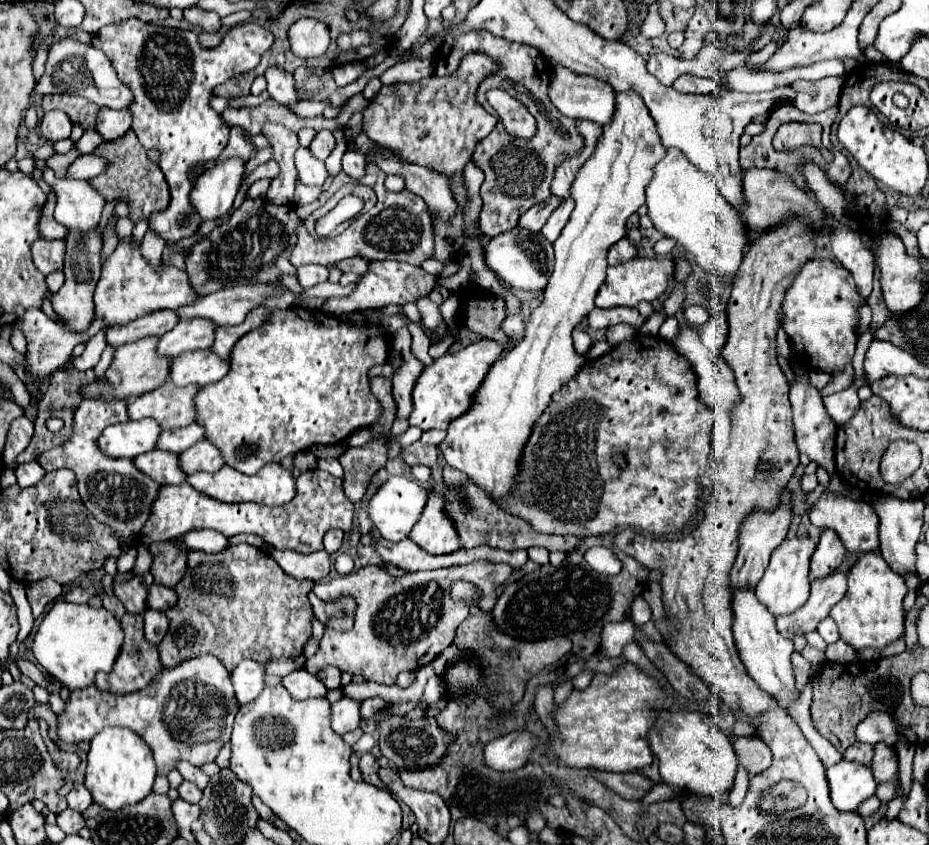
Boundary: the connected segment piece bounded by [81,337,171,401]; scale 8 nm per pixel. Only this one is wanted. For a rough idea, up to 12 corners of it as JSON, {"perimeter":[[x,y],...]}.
{"perimeter":[[159,337],[115,351],[105,379],[81,387],[85,399],[113,401],[155,391],[171,361]]}

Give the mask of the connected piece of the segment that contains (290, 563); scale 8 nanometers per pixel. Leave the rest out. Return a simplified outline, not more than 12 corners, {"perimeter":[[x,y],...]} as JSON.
{"perimeter":[[273,551],[295,579],[323,581],[331,571],[327,551],[301,555]]}

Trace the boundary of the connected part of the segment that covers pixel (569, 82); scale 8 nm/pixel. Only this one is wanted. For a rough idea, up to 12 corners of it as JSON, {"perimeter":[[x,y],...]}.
{"perimeter":[[557,67],[549,97],[561,115],[607,125],[609,83]]}

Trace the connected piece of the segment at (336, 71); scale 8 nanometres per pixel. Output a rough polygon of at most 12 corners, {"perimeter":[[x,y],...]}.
{"perimeter":[[345,63],[333,67],[339,87],[353,83],[365,71],[365,63]]}

